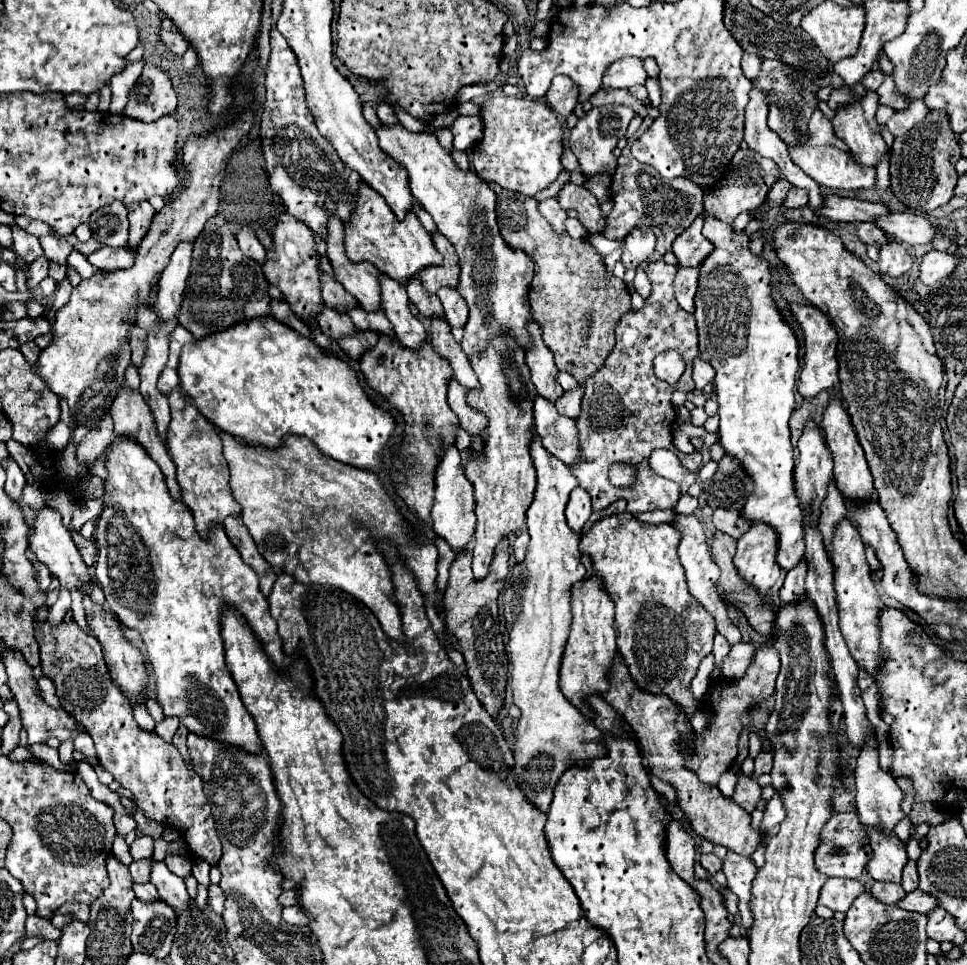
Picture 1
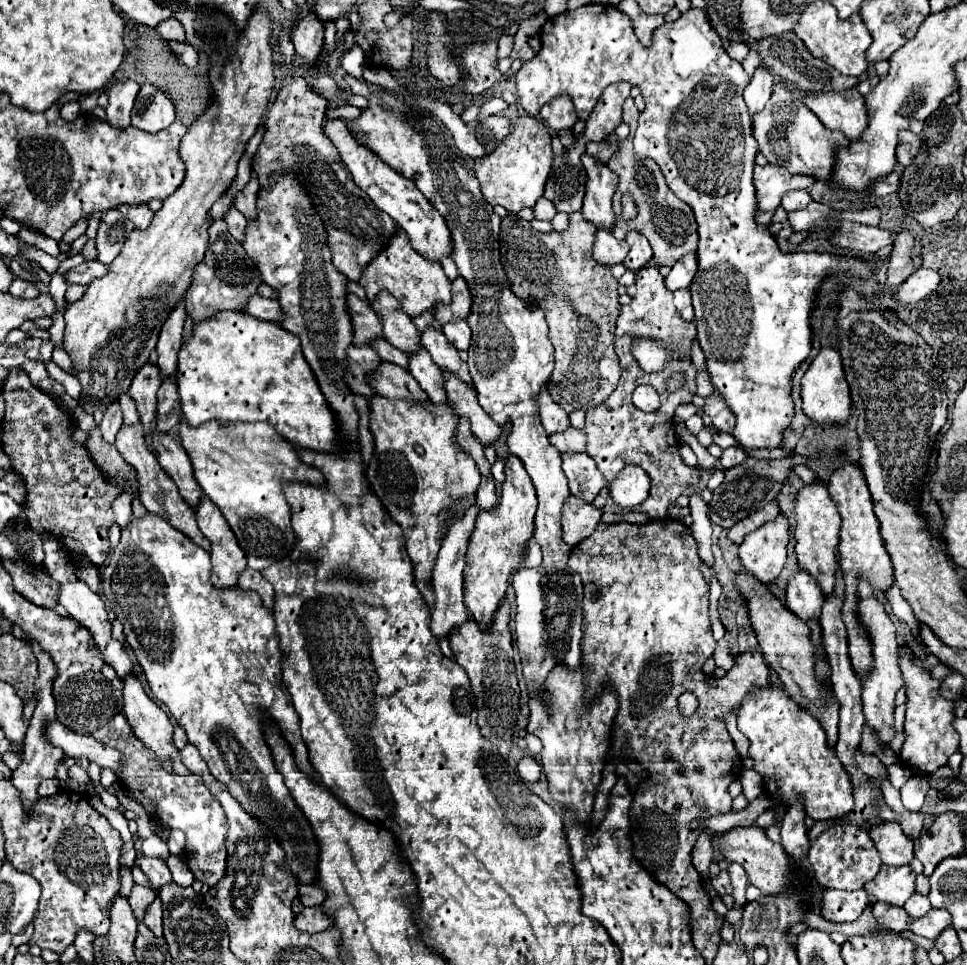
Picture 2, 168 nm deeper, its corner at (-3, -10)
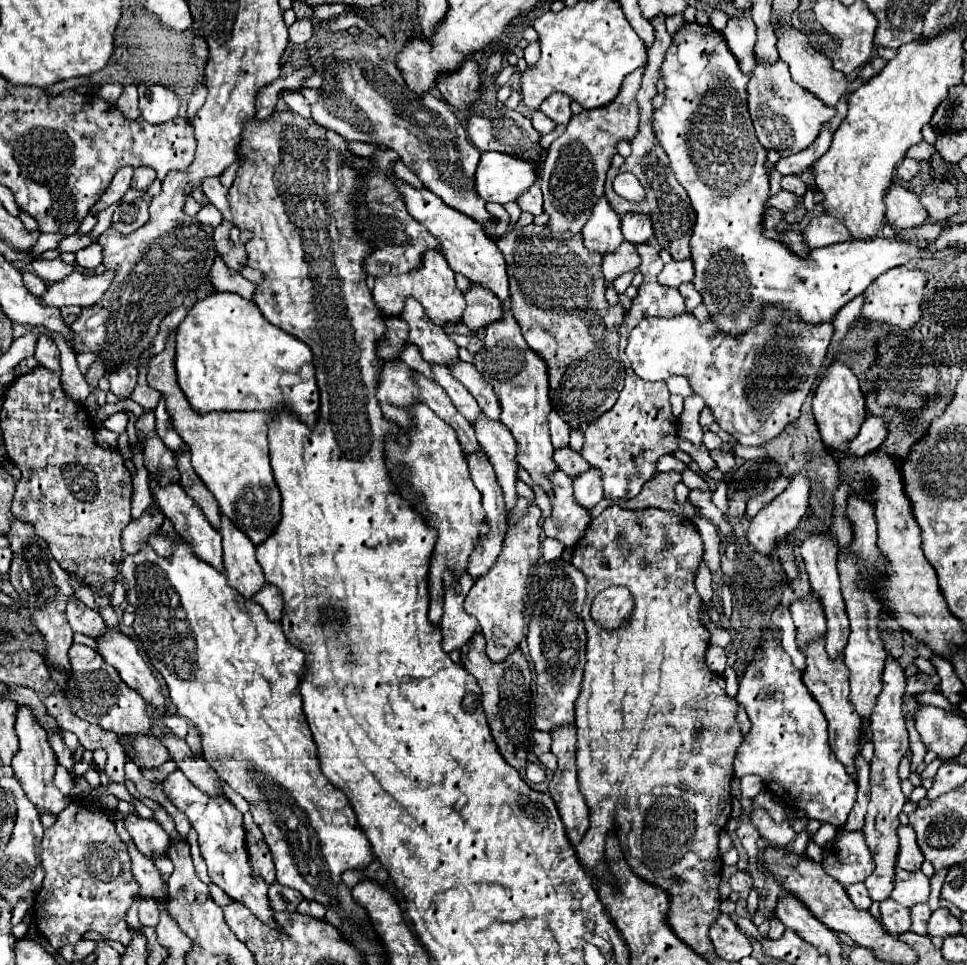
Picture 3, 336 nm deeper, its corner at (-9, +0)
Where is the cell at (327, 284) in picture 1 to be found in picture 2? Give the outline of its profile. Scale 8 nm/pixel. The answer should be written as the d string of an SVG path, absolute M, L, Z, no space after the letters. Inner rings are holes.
M348 294L348 312L354 324L354 344L370 344L372 340L376 340L376 336L382 338L380 316L370 308L366 300Z

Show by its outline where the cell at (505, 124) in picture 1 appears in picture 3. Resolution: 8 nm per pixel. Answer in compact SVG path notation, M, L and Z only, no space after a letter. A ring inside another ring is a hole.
M482 152L476 174L476 190L482 198L486 198L486 202L514 202L538 180L540 166L540 158L524 160L504 152Z

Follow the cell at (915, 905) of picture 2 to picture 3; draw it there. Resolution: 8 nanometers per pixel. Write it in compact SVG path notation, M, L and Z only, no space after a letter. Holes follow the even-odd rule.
M914 904L910 908L910 916L912 916L912 932L916 934L926 934L926 922L930 918L932 910L928 908L928 904Z

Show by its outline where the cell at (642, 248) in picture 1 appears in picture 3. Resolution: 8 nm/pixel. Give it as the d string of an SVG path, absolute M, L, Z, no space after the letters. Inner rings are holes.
M624 214L622 216L622 234L624 240L632 242L634 246L648 242L654 236L652 222L646 214Z

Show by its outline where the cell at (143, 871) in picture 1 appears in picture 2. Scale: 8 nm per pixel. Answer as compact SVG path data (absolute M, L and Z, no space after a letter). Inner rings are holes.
M134 884L134 888L132 888L132 894L130 894L130 898L128 898L128 902L130 902L130 906L132 906L132 912L134 912L134 916L136 916L136 920L138 922L142 922L144 920L144 914L146 914L146 908L156 900L156 892L152 890L152 888L148 888L148 886L138 886L138 884Z

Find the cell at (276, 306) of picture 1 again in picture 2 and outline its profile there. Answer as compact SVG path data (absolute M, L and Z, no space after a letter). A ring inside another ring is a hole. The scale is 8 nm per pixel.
M258 294L252 300L248 300L248 304L244 306L244 312L258 318L258 320L268 320L268 322L276 322L282 318L280 304L276 300L262 298Z

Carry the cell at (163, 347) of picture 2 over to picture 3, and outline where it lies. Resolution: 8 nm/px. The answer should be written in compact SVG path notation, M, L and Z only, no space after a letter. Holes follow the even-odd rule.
M170 330L166 338L166 348L150 362L148 386L164 394L172 424L192 454L192 466L200 480L206 484L206 488L216 496L220 510L236 524L238 530L242 530L256 546L260 546L268 536L272 536L282 518L282 496L274 482L268 452L270 412L196 414L186 402L186 396L176 378L174 336L176 330Z

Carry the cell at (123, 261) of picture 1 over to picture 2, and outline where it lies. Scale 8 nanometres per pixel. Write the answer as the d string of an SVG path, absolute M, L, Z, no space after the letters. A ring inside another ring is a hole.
M98 260L94 262L84 262L80 266L74 266L64 272L64 280L68 284L90 284L94 278L100 278L108 272L108 266L100 264Z

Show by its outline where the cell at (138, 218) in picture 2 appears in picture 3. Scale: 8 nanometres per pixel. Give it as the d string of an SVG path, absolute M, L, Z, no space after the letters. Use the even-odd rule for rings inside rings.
M138 168L138 170L134 170L134 176L132 176L130 186L132 186L134 190L148 192L148 188L152 186L152 182L154 182L154 180L156 180L154 170L150 170L150 168Z

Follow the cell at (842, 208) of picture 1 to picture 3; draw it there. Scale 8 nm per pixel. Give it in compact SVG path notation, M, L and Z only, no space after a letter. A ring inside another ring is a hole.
M782 190L780 194L776 194L774 198L770 198L770 200L768 200L768 206L774 206L774 208L782 210L784 214L788 214L788 212L792 212L792 210L794 210L798 204L802 204L802 202L804 202L804 196L790 194L790 192Z

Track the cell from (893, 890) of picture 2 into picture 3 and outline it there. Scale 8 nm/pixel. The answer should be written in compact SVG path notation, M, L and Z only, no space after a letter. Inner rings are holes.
M902 868L894 870L894 890L890 896L898 904L910 908L918 902L926 902L928 894L930 894L930 882L928 876L922 874L922 870L914 870L914 872Z

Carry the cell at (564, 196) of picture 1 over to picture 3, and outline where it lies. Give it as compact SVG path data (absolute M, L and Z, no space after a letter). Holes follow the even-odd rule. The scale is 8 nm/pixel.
M622 242L618 246L616 252L604 254L604 262L602 262L602 272L606 276L606 286L612 284L612 280L624 272L636 270L640 264L640 256L636 252L636 248L630 242Z

